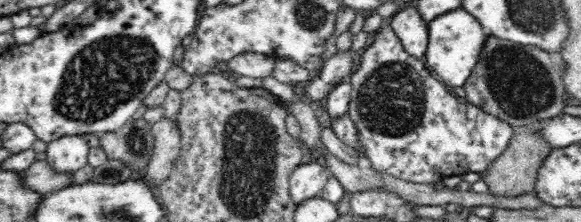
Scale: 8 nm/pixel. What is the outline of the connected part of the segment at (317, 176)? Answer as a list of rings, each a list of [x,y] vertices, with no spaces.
[[[305,160],[290,176],[289,190],[293,202],[297,205],[307,198],[320,196],[330,175],[327,166],[319,161]]]

